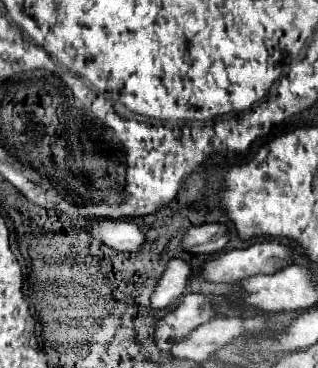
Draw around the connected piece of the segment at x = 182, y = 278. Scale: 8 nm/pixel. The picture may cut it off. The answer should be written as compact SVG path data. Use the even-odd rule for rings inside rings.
M171 259L161 279L157 281L155 291L151 293L151 309L165 309L175 305L185 291L189 275L189 265L183 259Z

